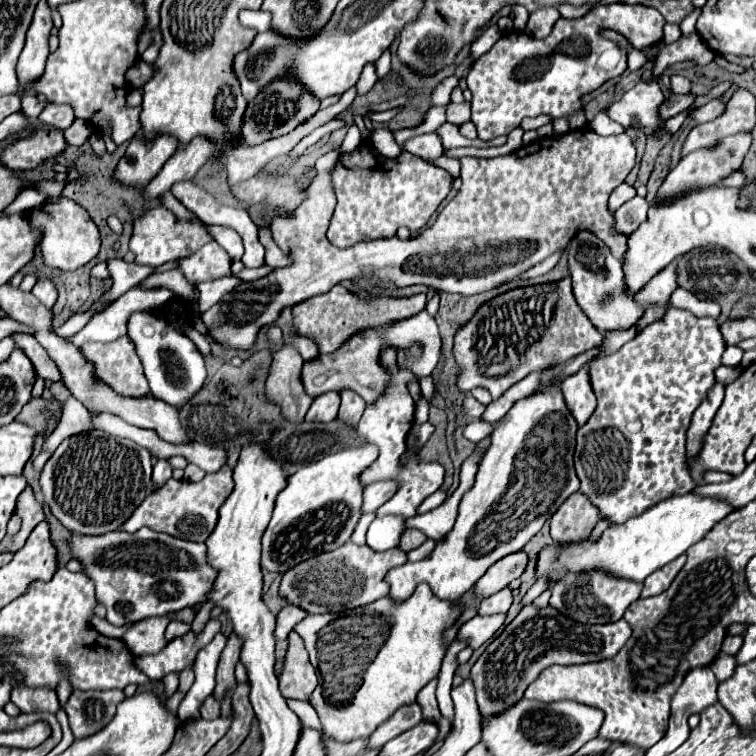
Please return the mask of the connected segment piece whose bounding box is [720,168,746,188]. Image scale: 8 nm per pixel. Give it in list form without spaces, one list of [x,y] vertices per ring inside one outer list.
[[[738,168],[738,170],[734,170],[732,174],[728,174],[726,178],[722,178],[720,186],[734,186],[734,188],[740,188],[740,186],[742,186],[742,180],[746,180],[746,178],[744,178],[744,170]]]

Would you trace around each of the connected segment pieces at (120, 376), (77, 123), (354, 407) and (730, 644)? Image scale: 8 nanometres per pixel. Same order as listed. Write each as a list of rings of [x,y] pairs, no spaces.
[[[128,336],[110,344],[84,344],[82,352],[94,362],[94,372],[116,392],[126,396],[144,396],[148,380],[144,378],[140,358],[134,356],[134,344]]]
[[[74,120],[74,124],[66,130],[66,140],[70,144],[80,146],[90,134],[92,134],[92,128],[90,128],[90,124],[86,124],[86,120]]]
[[[342,390],[340,392],[342,396],[342,404],[340,404],[340,412],[338,412],[338,420],[350,428],[356,428],[358,426],[358,420],[364,412],[364,406],[366,402],[352,390]]]
[[[742,634],[740,636],[726,636],[726,640],[722,644],[722,650],[726,654],[736,654],[740,650],[740,646],[742,646]]]

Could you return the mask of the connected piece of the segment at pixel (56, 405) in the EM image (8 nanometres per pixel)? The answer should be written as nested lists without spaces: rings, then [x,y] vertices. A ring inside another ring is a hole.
[[[30,398],[30,402],[22,408],[22,412],[16,416],[16,422],[22,422],[36,430],[36,436],[44,436],[50,428],[52,418],[62,416],[62,402],[52,398]]]

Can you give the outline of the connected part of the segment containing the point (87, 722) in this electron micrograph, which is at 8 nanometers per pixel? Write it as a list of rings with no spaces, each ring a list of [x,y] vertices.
[[[86,690],[86,692],[72,692],[70,700],[66,702],[66,714],[76,740],[86,738],[102,730],[114,714],[116,704],[124,700],[122,690]]]

